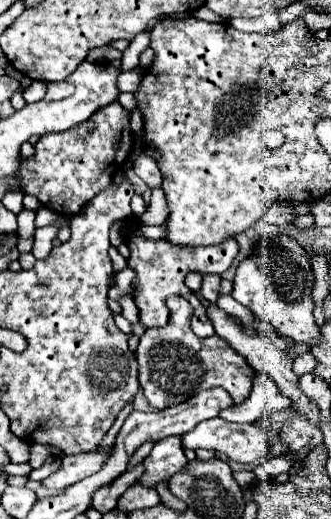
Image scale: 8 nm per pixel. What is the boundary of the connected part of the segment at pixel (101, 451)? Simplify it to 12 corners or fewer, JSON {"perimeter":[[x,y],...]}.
{"perimeter":[[96,447],[62,459],[42,483],[62,489],[98,473],[114,447]]}

